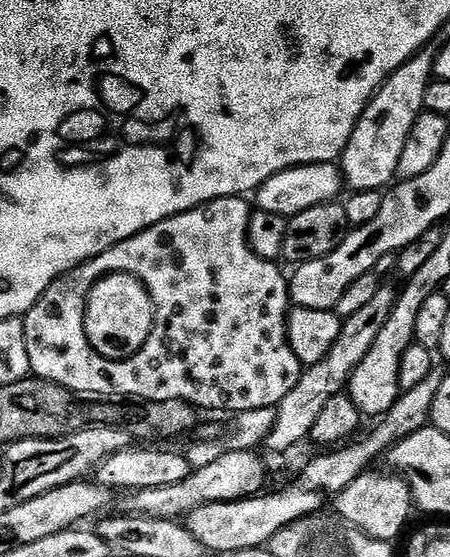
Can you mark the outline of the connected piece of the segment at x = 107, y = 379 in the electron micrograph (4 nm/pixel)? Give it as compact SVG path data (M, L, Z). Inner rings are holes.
M239 195L222 197L209 203L203 203L200 207L195 207L189 211L178 213L169 219L163 219L158 225L148 227L142 233L130 237L113 247L105 247L101 255L93 255L88 262L81 267L76 267L72 271L67 271L65 275L59 275L52 284L42 293L42 297L23 316L24 336L26 337L26 353L30 357L32 366L31 374L37 379L45 379L51 383L57 383L68 391L75 391L84 397L117 397L130 401L143 401L146 403L165 403L166 401L182 401L189 403L191 407L208 411L232 411L239 413L248 410L262 409L263 407L276 407L284 400L286 393L298 385L302 374L302 364L300 358L294 353L294 349L288 344L288 312L290 310L290 283L282 272L276 268L277 264L271 259L263 259L250 249L248 244L248 222L254 210L253 204L247 198ZM112 274L130 274L135 278L143 280L148 289L148 293L153 301L155 319L153 329L149 339L142 345L136 355L130 356L120 362L108 360L100 356L87 339L87 331L84 328L84 317L87 313L87 299L91 289L100 279Z

